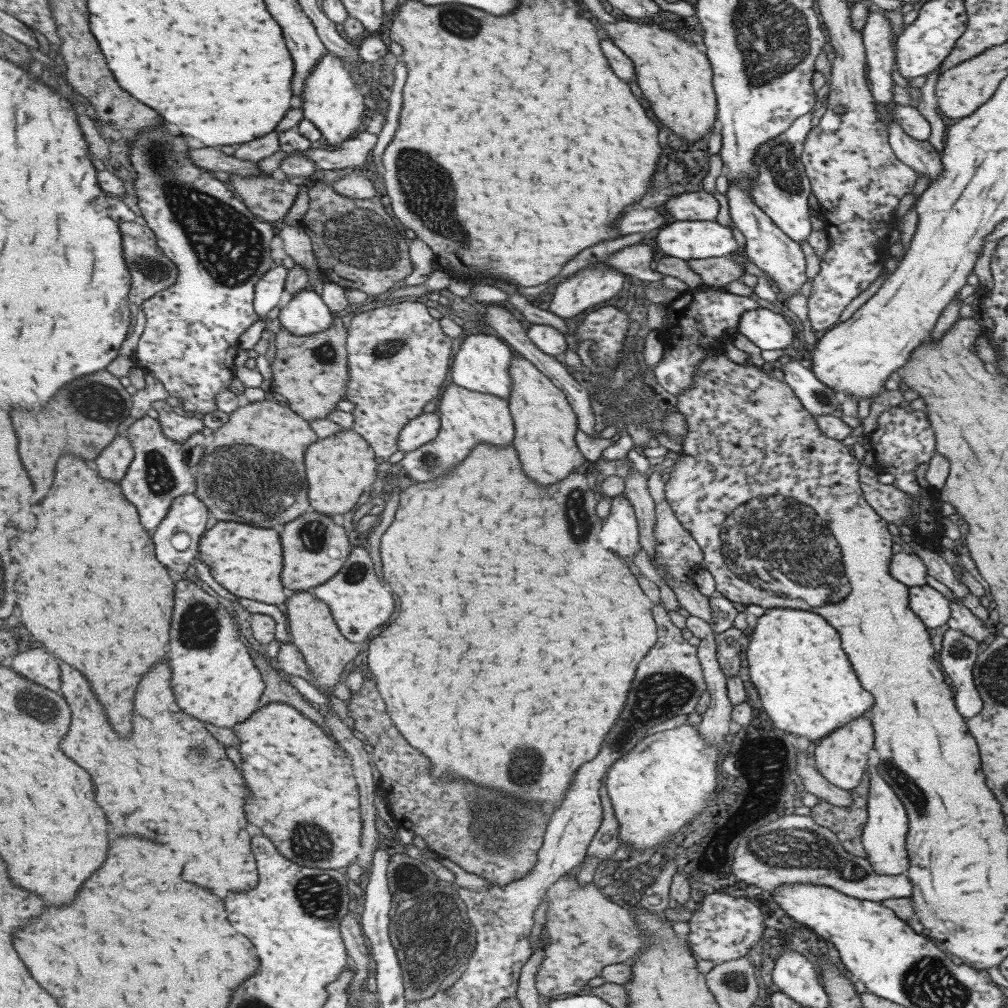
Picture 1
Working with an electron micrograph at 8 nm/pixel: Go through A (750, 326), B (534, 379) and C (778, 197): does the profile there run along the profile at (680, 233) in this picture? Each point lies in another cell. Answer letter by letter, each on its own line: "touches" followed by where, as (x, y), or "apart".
A: apart
B: apart
C: apart

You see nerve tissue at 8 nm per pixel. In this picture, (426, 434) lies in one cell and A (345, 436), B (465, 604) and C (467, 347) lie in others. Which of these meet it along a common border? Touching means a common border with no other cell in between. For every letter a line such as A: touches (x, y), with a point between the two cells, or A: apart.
A: apart
B: apart
C: apart

